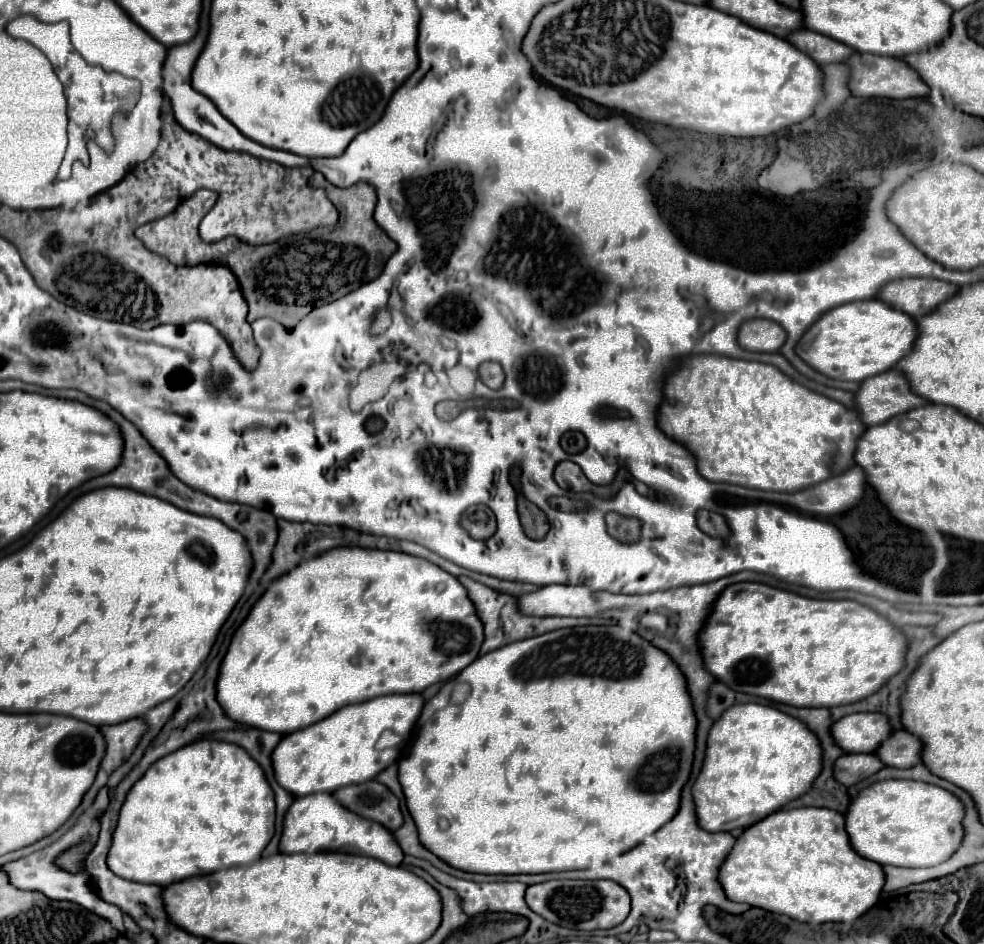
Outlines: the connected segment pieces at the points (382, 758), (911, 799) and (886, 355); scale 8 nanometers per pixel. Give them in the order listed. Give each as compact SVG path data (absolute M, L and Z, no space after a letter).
M419 693L385 695L373 701L349 705L331 717L325 717L325 721L319 721L317 725L285 735L281 745L273 751L273 767L279 785L295 797L303 797L321 791L333 793L341 787L375 779L383 769L397 763L401 755L399 747L375 751L375 741L385 729L395 733L413 733L423 705L425 699Z
M889 779L879 781L859 793L849 805L845 827L855 851L879 865L895 867L933 867L947 861L959 847L965 835L963 803L943 787Z
M853 301L821 315L797 343L797 355L819 373L833 379L863 381L895 367L915 347L919 325L907 313L889 307L885 301Z

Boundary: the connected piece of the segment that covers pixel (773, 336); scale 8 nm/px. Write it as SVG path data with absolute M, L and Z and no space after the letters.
M769 319L745 321L739 329L739 345L747 351L775 353L787 341L787 333L781 325Z

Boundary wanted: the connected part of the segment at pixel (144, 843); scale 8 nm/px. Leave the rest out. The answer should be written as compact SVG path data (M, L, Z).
M201 739L153 763L147 773L131 787L113 833L109 867L119 877L167 887L189 877L251 865L261 857L273 835L275 801L273 789L267 783L263 769L239 745Z

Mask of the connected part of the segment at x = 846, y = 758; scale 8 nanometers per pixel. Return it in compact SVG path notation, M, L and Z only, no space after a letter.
M869 753L869 755L843 755L841 759L837 759L835 763L835 779L841 781L843 785L851 787L871 775L875 775L877 771L881 771L885 765L883 761L875 755L875 753Z

